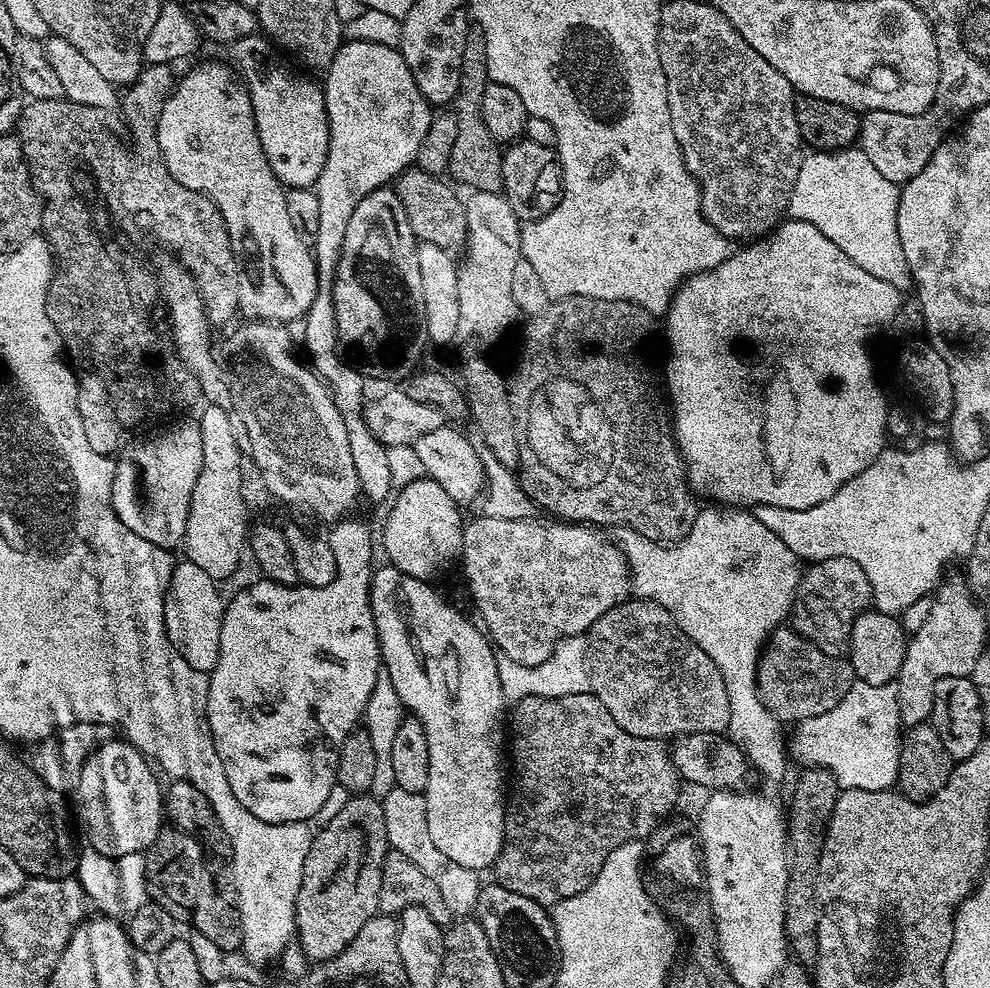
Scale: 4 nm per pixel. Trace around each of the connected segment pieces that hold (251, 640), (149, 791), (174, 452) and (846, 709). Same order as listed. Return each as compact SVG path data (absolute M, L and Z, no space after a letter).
M345 518L338 520L331 525L332 536L330 535L330 543L333 550L336 551L336 577L326 586L315 588L303 582L297 584L280 584L278 581L260 578L257 584L252 584L249 588L242 589L232 601L229 599L224 610L224 621L221 628L220 657L217 660L216 667L208 676L208 725L210 726L210 734L213 736L214 746L218 750L218 758L222 758L222 766L226 766L226 776L230 778L230 788L234 790L234 798L238 798L238 802L242 802L242 806L246 806L246 810L250 810L250 814L254 814L254 818L258 818L262 822L270 822L271 824L299 824L311 821L311 816L319 814L320 807L331 798L332 788L335 789L337 787L336 767L338 766L342 742L346 742L348 735L361 723L364 708L367 706L367 700L371 696L371 691L374 690L375 680L382 671L378 630L374 622L374 614L372 613L372 573L374 571L374 563L372 564L372 532L362 521L352 519Z
M113 738L101 744L88 756L77 775L78 810L80 818L91 835L89 844L93 851L116 859L131 853L143 853L153 844L164 824L164 794L147 760L147 757L131 741Z
M188 418L179 419L182 420L180 422L173 421L174 424L154 436L148 436L130 444L125 443L114 464L111 486L112 508L117 518L140 538L168 551L178 548L183 543L186 518L189 517L190 498L204 461L202 454L204 436L201 434L200 425L193 419L192 421L184 419Z
M853 683L851 690L826 714L806 718L795 725L796 733L790 736L790 756L800 766L815 766L834 774L841 789L885 791L890 774L898 770L902 723L897 689L891 683L870 686Z

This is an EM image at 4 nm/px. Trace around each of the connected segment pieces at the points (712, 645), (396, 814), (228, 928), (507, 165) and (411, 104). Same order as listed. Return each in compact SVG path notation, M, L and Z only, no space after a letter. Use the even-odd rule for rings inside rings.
M708 506L712 508L701 507L696 513L691 530L684 536L682 540L676 543L660 543L646 538L643 534L635 532L632 528L620 526L615 529L614 543L620 552L628 559L628 575L630 577L630 588L639 599L653 600L661 604L666 610L671 613L677 613L677 619L680 620L684 628L687 629L686 635L697 643L714 660L721 670L722 678L725 680L726 694L729 695L729 726L727 735L737 746L743 750L748 758L749 765L753 769L756 768L764 776L769 776L770 779L776 780L784 772L784 756L786 760L786 736L780 733L782 728L781 721L776 719L776 715L769 710L767 704L764 703L763 695L756 684L756 671L760 667L762 659L762 649L765 647L766 641L772 635L772 631L781 627L789 619L792 611L792 599L796 597L796 588L800 584L802 575L802 560L797 557L789 546L786 546L780 538L768 530L766 526L756 518L751 511L737 510L732 506Z
M395 787L386 794L382 803L389 849L398 854L406 854L406 858L410 858L410 862L414 862L414 866L418 866L418 870L422 870L422 874L426 874L426 878L430 878L430 882L438 886L438 894L442 894L442 902L447 911L456 912L452 914L460 918L475 913L482 887L481 873L474 868L458 866L458 862L446 858L446 854L442 854L438 846L434 846L434 838L430 838L426 822L426 802L423 795Z
M172 780L166 788L166 816L175 827L189 832L200 841L207 863L216 867L216 888L220 892L201 891L196 908L190 917L195 931L206 934L225 954L239 949L244 943L244 931L240 925L240 912L236 908L236 889L233 887L230 868L232 862L232 839L222 830L206 794L198 790L189 780Z
M521 138L503 149L502 174L504 190L502 195L510 202L510 210L521 222L544 220L554 206L558 206L564 194L564 171L555 148L538 146L538 142L530 142Z
M348 40L341 43L336 57L326 69L326 75L328 81L323 81L322 87L328 111L330 146L326 166L322 166L322 174L314 185L318 207L322 210L318 222L318 238L314 245L316 275L320 278L321 288L316 291L314 302L302 321L302 332L303 334L316 332L316 336L332 336L339 341L341 332L335 320L331 288L340 252L343 250L346 226L350 226L350 218L354 215L354 210L358 210L358 202L362 202L366 194L370 194L375 188L391 185L396 177L415 161L419 146L422 145L422 140L430 129L434 108L418 90L414 74L410 74L410 66L406 66L400 51L385 44L365 40Z

